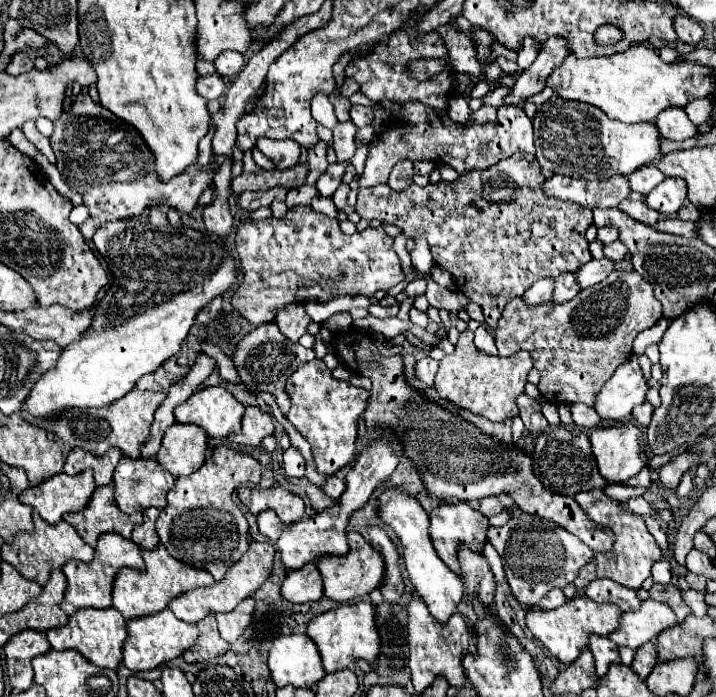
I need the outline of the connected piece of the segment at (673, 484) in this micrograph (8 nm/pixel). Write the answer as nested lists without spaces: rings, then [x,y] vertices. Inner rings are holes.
[[[695,453],[681,454],[681,456],[675,456],[667,466],[661,468],[659,472],[659,480],[663,484],[665,490],[675,490],[681,482],[681,476],[691,468],[692,463],[698,463],[699,456]]]

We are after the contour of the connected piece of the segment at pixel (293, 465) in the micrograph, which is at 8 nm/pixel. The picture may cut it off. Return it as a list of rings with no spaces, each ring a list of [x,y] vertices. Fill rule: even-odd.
[[[289,448],[283,454],[283,470],[289,478],[303,478],[305,476],[305,458],[295,448]]]

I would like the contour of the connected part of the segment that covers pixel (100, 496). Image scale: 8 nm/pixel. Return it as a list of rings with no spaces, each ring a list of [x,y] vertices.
[[[105,486],[105,488],[97,488],[85,512],[65,514],[63,519],[79,532],[79,536],[89,546],[95,548],[99,536],[105,532],[115,532],[121,534],[123,538],[131,538],[131,530],[133,526],[143,522],[143,514],[125,516],[113,504],[113,486]]]

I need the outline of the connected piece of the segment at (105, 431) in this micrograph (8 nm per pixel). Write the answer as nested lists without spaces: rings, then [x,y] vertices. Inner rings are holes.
[[[131,390],[127,396],[123,396],[121,400],[115,400],[113,404],[109,404],[105,408],[65,412],[65,416],[59,416],[57,420],[37,420],[33,416],[27,416],[27,412],[21,412],[21,416],[27,422],[53,432],[61,442],[65,442],[71,448],[83,448],[87,452],[103,456],[109,450],[109,446],[115,446],[125,456],[137,460],[137,458],[141,458],[141,446],[149,438],[149,430],[151,430],[151,424],[153,424],[153,414],[163,400],[165,400],[165,392]]]

